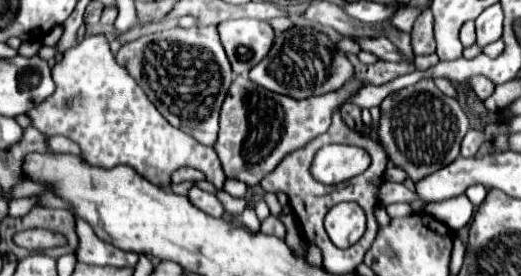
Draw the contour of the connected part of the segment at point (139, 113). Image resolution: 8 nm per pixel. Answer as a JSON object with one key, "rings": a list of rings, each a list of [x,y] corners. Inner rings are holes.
{"rings":[[[89,35],[79,41],[73,51],[65,51],[61,61],[55,63],[55,67],[51,69],[51,77],[55,81],[53,95],[49,95],[37,107],[25,113],[31,119],[31,125],[37,127],[43,135],[65,135],[79,145],[81,153],[85,155],[85,161],[93,161],[103,167],[129,165],[147,181],[163,189],[169,189],[171,173],[181,167],[195,167],[203,171],[207,175],[207,181],[211,181],[217,189],[223,187],[225,175],[221,171],[221,163],[217,159],[215,149],[203,147],[197,139],[167,123],[167,119],[153,107],[153,103],[149,103],[147,95],[141,91],[141,87],[137,87],[135,79],[131,79],[125,67],[117,65],[109,49],[109,41],[103,35]]]}

